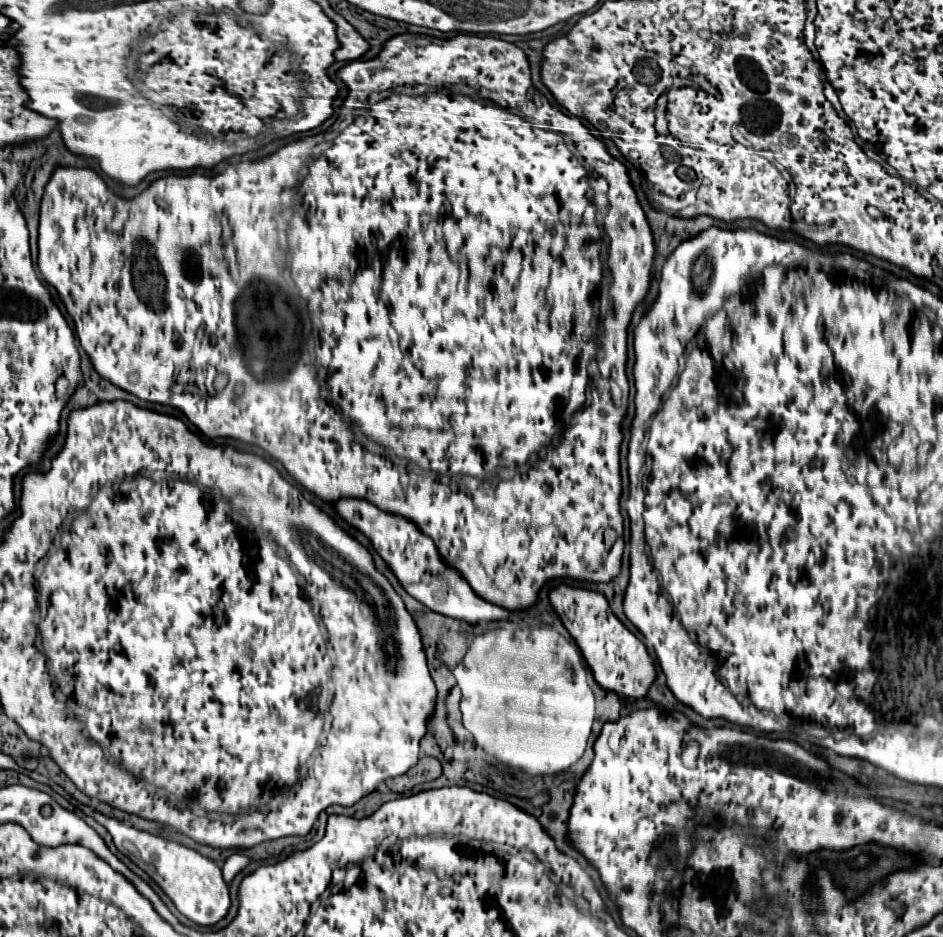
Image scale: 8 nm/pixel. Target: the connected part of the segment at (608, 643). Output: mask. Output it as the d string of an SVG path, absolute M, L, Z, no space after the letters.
M560 585L550 591L550 603L560 615L564 627L576 639L588 667L594 673L594 679L602 689L610 689L632 699L646 697L646 691L654 681L652 659L646 651L646 645L618 621L604 595L580 587Z

